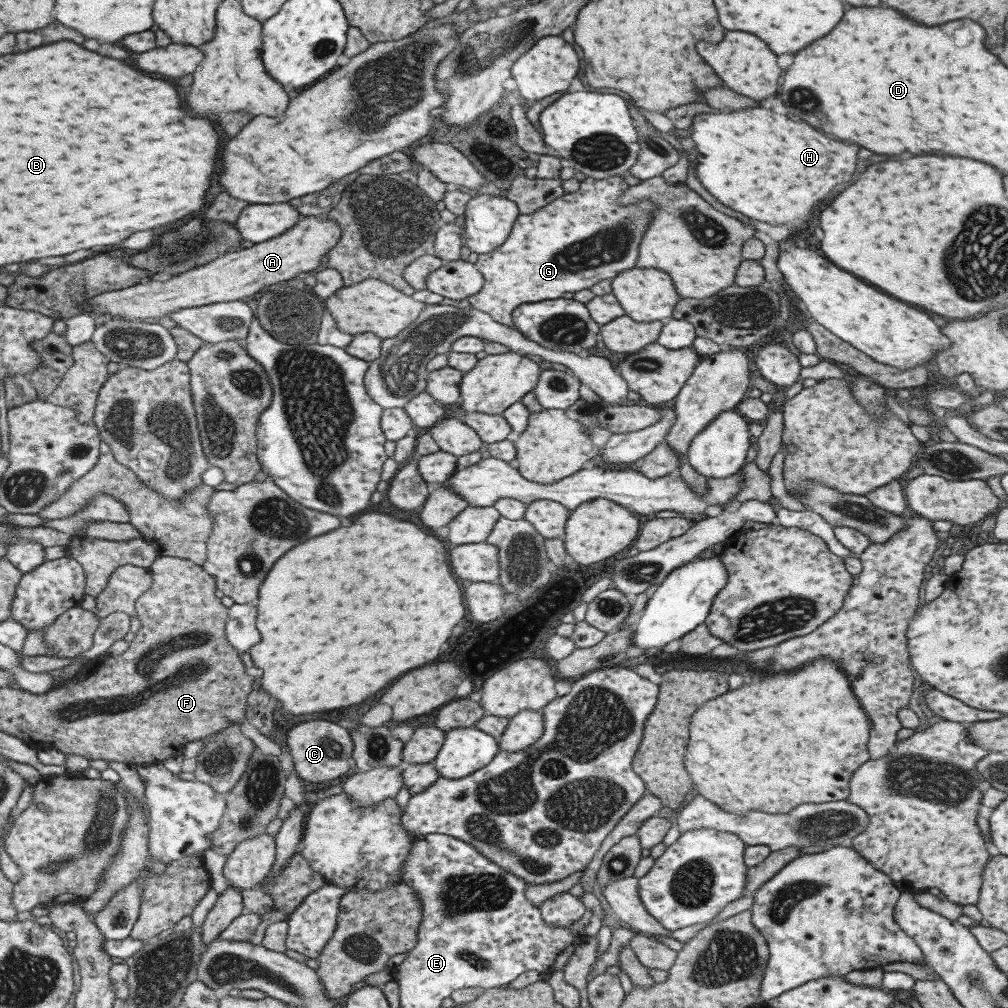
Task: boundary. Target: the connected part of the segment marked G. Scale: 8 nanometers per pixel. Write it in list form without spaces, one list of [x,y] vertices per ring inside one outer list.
[[[620,175],[602,179],[585,177],[575,192],[565,193],[531,214],[518,214],[503,244],[491,252],[478,254],[473,266],[482,274],[483,286],[465,301],[471,308],[487,313],[495,322],[514,327],[511,313],[520,304],[557,299],[565,292],[587,290],[599,280],[611,279],[622,270],[633,268],[637,246],[649,219],[654,215],[656,204],[646,198],[619,206],[617,197],[625,192],[629,182],[623,181]]]

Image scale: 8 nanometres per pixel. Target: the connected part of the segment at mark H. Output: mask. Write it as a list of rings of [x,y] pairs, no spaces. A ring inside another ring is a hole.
[[[763,104],[761,108],[751,108],[751,110],[739,110],[739,112],[731,112],[731,114],[697,114],[693,117],[690,124],[693,128],[690,133],[692,146],[696,151],[696,178],[701,184],[702,188],[705,188],[717,202],[721,202],[723,206],[747,216],[748,220],[765,222],[771,226],[781,226],[781,224],[787,224],[789,230],[792,232],[801,232],[811,216],[811,210],[813,206],[817,206],[837,184],[841,182],[849,182],[851,180],[851,174],[855,170],[855,154],[857,154],[857,146],[853,144],[843,144],[843,142],[833,142],[829,138],[825,138],[823,134],[815,132],[809,124],[805,122],[791,122],[789,118],[785,116],[779,116],[779,114],[773,114],[771,110],[763,110]]]

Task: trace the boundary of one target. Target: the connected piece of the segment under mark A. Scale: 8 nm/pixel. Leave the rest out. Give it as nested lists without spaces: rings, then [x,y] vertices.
[[[318,216],[302,217],[295,226],[279,236],[253,244],[249,248],[229,251],[215,260],[174,275],[165,282],[150,280],[121,290],[112,290],[86,300],[89,314],[107,314],[109,318],[123,320],[150,320],[169,316],[170,312],[205,306],[213,302],[245,300],[264,286],[283,286],[300,272],[309,272],[320,264],[321,258],[337,242],[340,230],[334,220]]]

